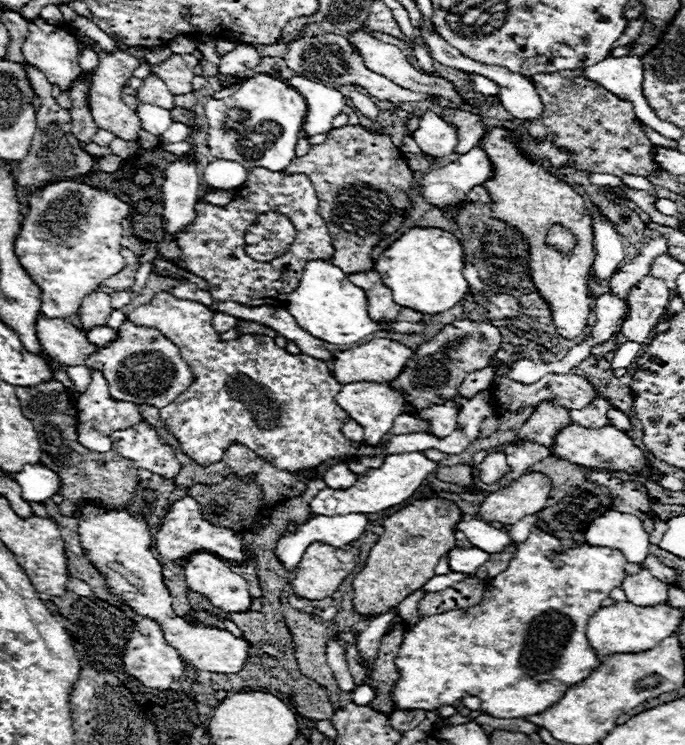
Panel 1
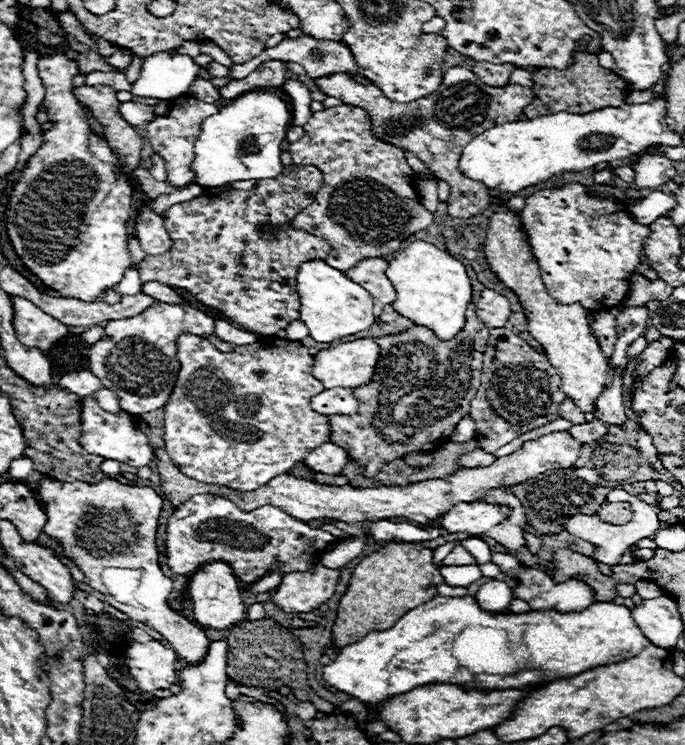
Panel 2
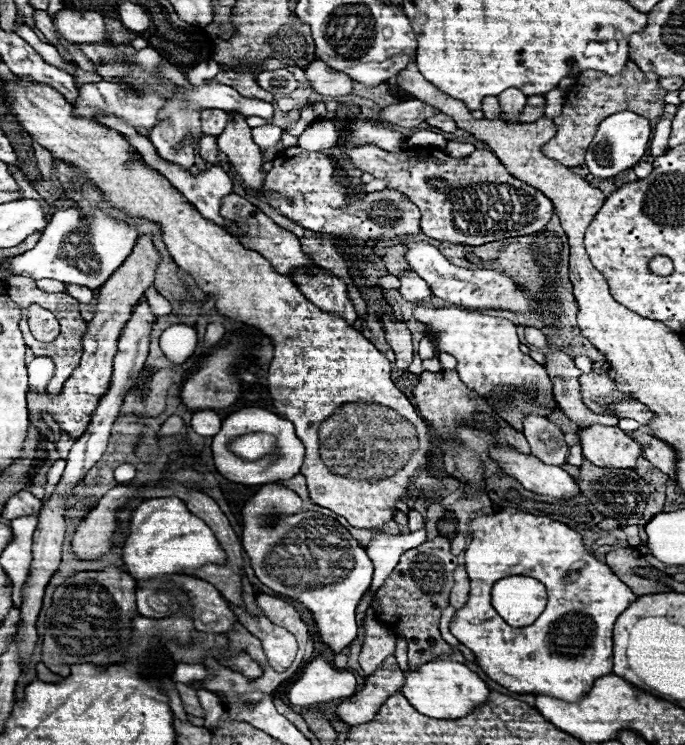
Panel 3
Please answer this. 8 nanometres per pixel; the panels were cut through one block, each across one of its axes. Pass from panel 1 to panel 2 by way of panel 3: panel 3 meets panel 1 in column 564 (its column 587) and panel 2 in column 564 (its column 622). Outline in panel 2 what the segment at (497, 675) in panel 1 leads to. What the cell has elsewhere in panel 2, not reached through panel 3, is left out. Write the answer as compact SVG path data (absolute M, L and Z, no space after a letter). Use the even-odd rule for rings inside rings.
M492 554L492 562L500 566L502 572L510 574L514 580L516 580L516 586L512 588L512 596L514 598L520 598L524 602L530 604L532 610L558 610L558 612L580 612L584 610L588 604L594 602L592 598L592 590L582 582L582 580L568 580L564 584L554 584L552 578L546 574L546 572L540 572L540 570L532 570L532 568L520 568L522 564L518 562L516 556L512 554Z

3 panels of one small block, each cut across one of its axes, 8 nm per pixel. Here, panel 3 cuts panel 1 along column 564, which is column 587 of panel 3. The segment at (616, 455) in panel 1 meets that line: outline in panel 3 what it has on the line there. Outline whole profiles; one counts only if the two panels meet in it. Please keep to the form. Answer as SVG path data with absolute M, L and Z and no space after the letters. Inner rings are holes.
M594 424L578 434L584 458L600 468L632 468L642 454L640 444L630 440L618 426Z

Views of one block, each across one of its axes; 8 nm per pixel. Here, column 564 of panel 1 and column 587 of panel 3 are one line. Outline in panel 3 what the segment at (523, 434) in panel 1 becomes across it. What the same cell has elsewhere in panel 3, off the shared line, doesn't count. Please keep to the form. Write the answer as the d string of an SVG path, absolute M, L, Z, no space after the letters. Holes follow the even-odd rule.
M550 348L546 352L544 368L554 384L554 398L558 402L560 410L570 420L574 420L580 428L588 428L590 424L606 424L606 426L618 424L618 420L614 416L594 414L582 404L580 388L578 388L578 378L582 372L574 366L574 360L568 352L564 352L560 348Z

